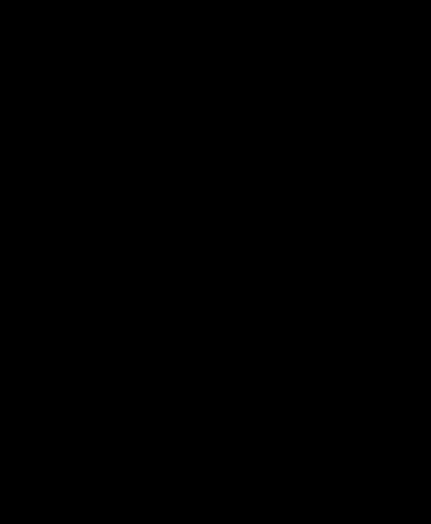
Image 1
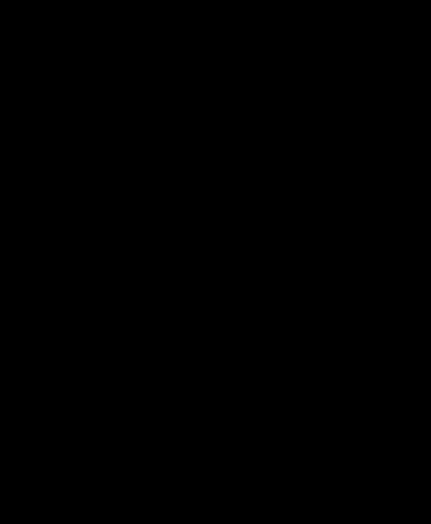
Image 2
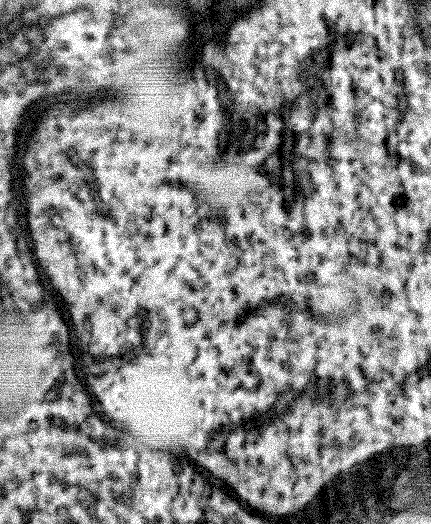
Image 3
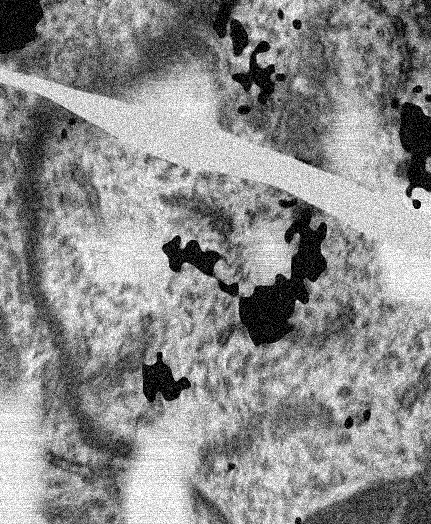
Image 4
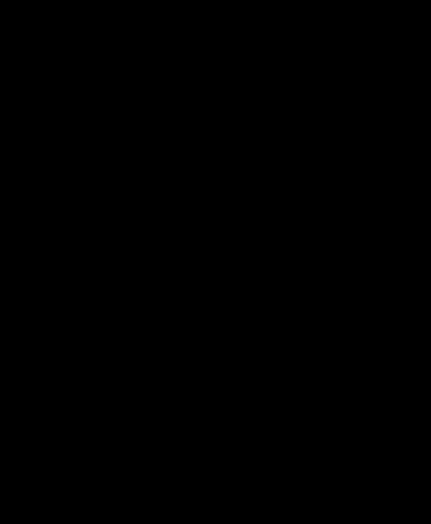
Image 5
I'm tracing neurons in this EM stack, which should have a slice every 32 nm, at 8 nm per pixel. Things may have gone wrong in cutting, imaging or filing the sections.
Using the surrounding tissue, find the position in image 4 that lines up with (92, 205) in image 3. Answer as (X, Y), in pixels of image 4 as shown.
(94, 229)

